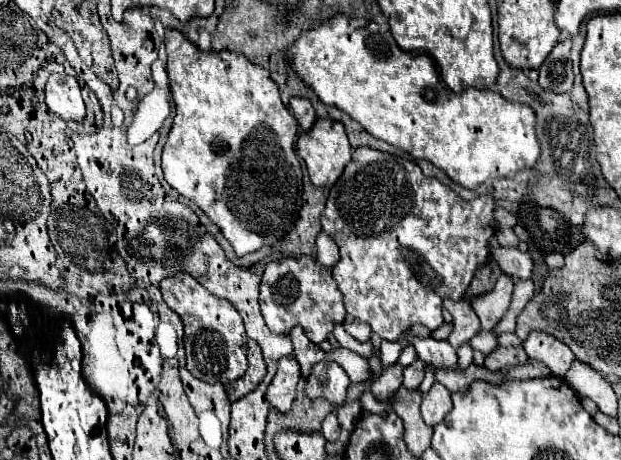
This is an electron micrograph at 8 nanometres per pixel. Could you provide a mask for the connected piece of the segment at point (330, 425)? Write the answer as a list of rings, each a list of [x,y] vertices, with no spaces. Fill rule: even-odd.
[[[331,411],[331,413],[325,417],[323,427],[321,427],[321,433],[323,433],[323,437],[325,437],[327,441],[337,441],[337,439],[339,439],[341,427],[339,427],[339,423],[337,423],[335,411]]]

